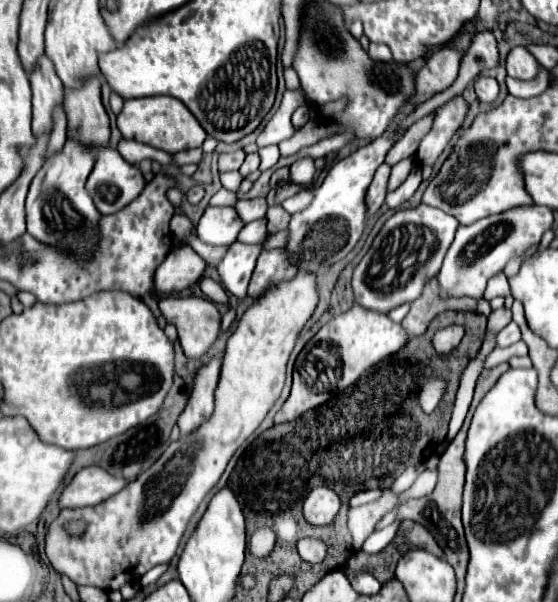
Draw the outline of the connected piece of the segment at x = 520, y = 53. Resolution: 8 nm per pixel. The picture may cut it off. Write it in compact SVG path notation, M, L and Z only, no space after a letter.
M516 46L506 56L506 70L512 78L532 80L538 74L538 60L524 46Z

